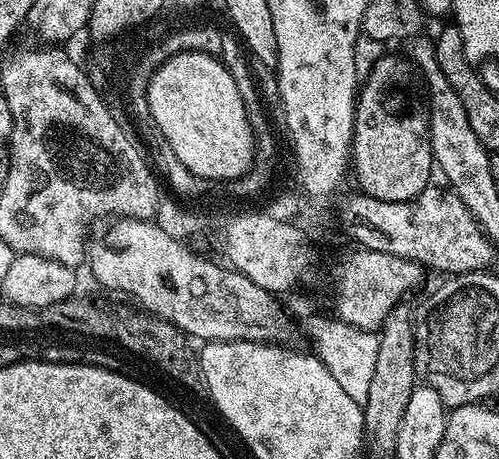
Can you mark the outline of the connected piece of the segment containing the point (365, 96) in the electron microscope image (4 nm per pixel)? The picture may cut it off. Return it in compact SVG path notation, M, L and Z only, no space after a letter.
M384 54L364 79L356 99L351 149L360 191L390 202L408 202L426 190L435 164L426 111L408 94L411 66L400 58Z

